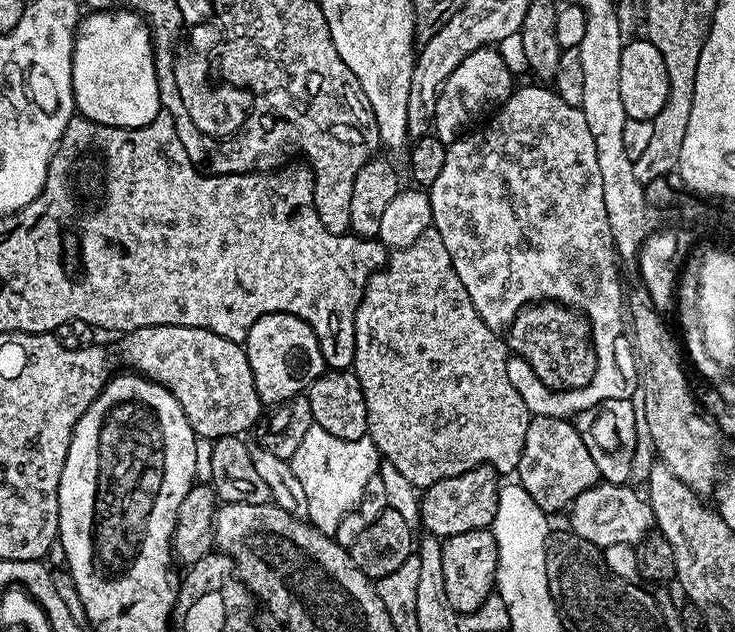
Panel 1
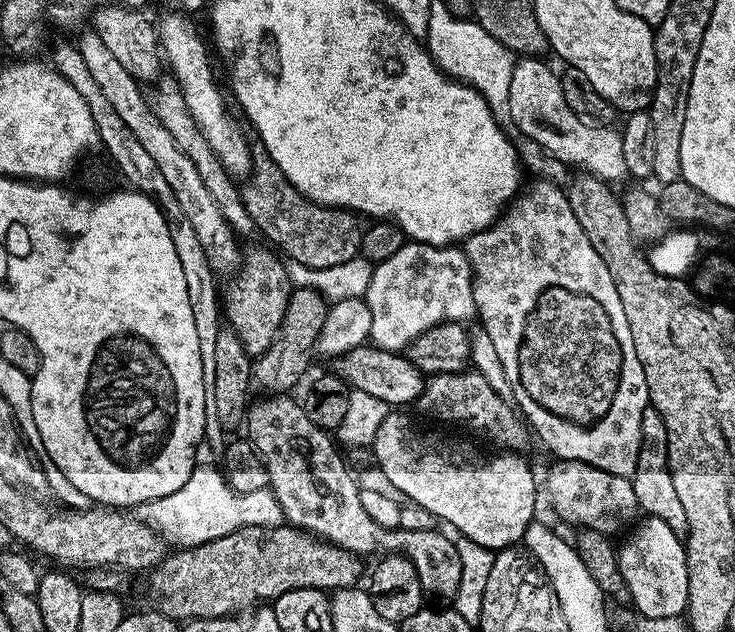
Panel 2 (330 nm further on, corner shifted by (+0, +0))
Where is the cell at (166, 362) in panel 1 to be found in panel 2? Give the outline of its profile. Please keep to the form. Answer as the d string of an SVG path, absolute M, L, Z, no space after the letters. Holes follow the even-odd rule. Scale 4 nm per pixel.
M272 394L261 399L264 400L261 404L253 403L246 413L247 439L252 441L264 460L269 485L278 506L282 506L285 521L291 527L300 529L301 532L309 532L311 536L317 536L318 539L325 540L327 544L344 548L347 552L354 552L361 558L367 558L371 552L405 556L414 566L414 570L418 570L418 578L422 582L429 601L455 601L458 578L462 578L462 562L458 562L458 550L455 543L451 539L447 540L440 530L427 532L426 530L404 530L402 528L383 529L382 526L376 525L362 507L361 490L357 477L354 472L352 476L351 470L344 465L337 441L333 437L332 441L328 437L331 435L325 429L314 426L310 418L306 418L303 403L296 401L295 404L292 398L288 394Z

